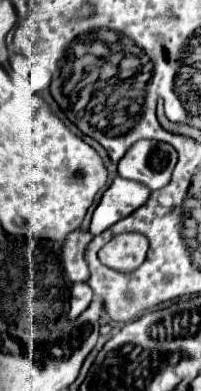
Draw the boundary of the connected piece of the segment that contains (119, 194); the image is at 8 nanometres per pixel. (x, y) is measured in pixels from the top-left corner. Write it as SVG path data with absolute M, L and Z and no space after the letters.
M115 177L111 187L103 193L97 209L93 211L91 219L91 235L99 235L101 231L109 229L113 223L125 219L135 209L139 209L149 199L147 187L141 187L141 183Z

